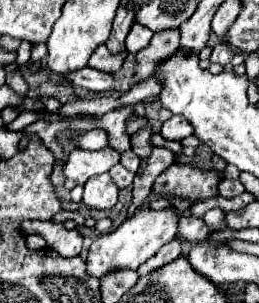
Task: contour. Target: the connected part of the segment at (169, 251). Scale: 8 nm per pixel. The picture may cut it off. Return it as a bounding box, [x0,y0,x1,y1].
[137,238,181,276]

